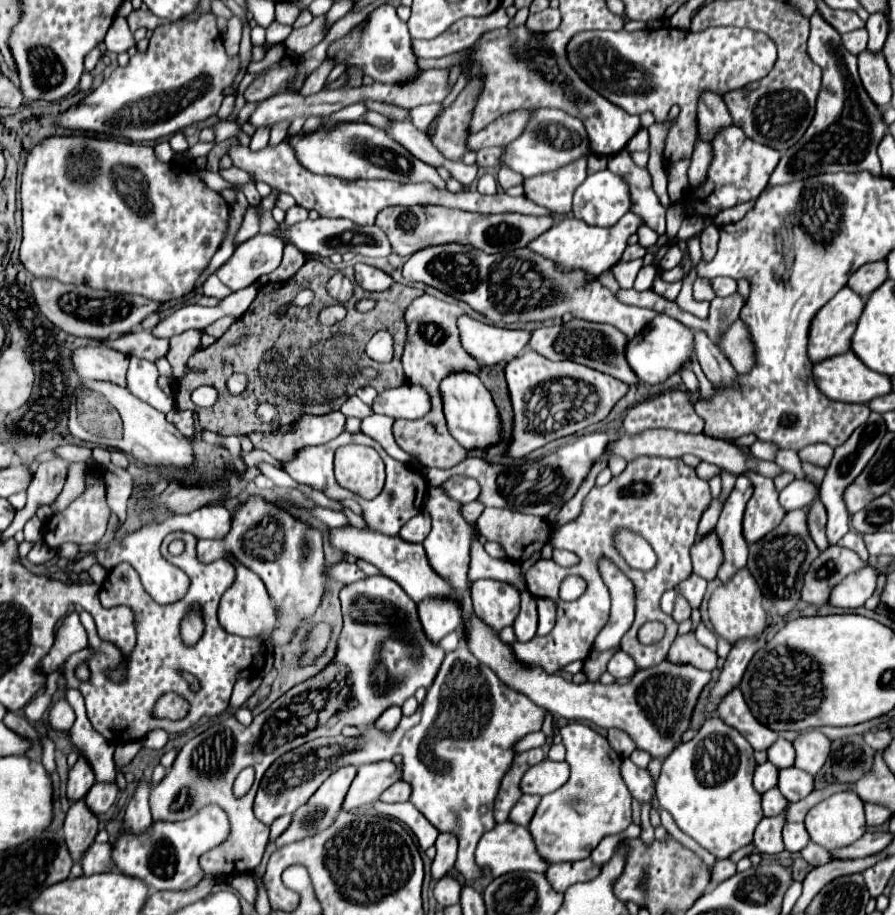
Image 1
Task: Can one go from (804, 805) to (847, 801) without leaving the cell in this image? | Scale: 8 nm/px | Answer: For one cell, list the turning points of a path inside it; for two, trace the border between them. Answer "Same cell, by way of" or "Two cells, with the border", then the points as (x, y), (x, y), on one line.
Two cells, with the border (804, 822), (811, 807), (814, 807), (817, 803), (824, 801), (835, 793), (851, 789)

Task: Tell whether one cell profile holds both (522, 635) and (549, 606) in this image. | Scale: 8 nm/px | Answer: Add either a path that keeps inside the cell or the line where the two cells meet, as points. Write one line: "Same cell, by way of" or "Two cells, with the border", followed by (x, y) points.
Two cells, with the border (537, 598), (537, 637)

